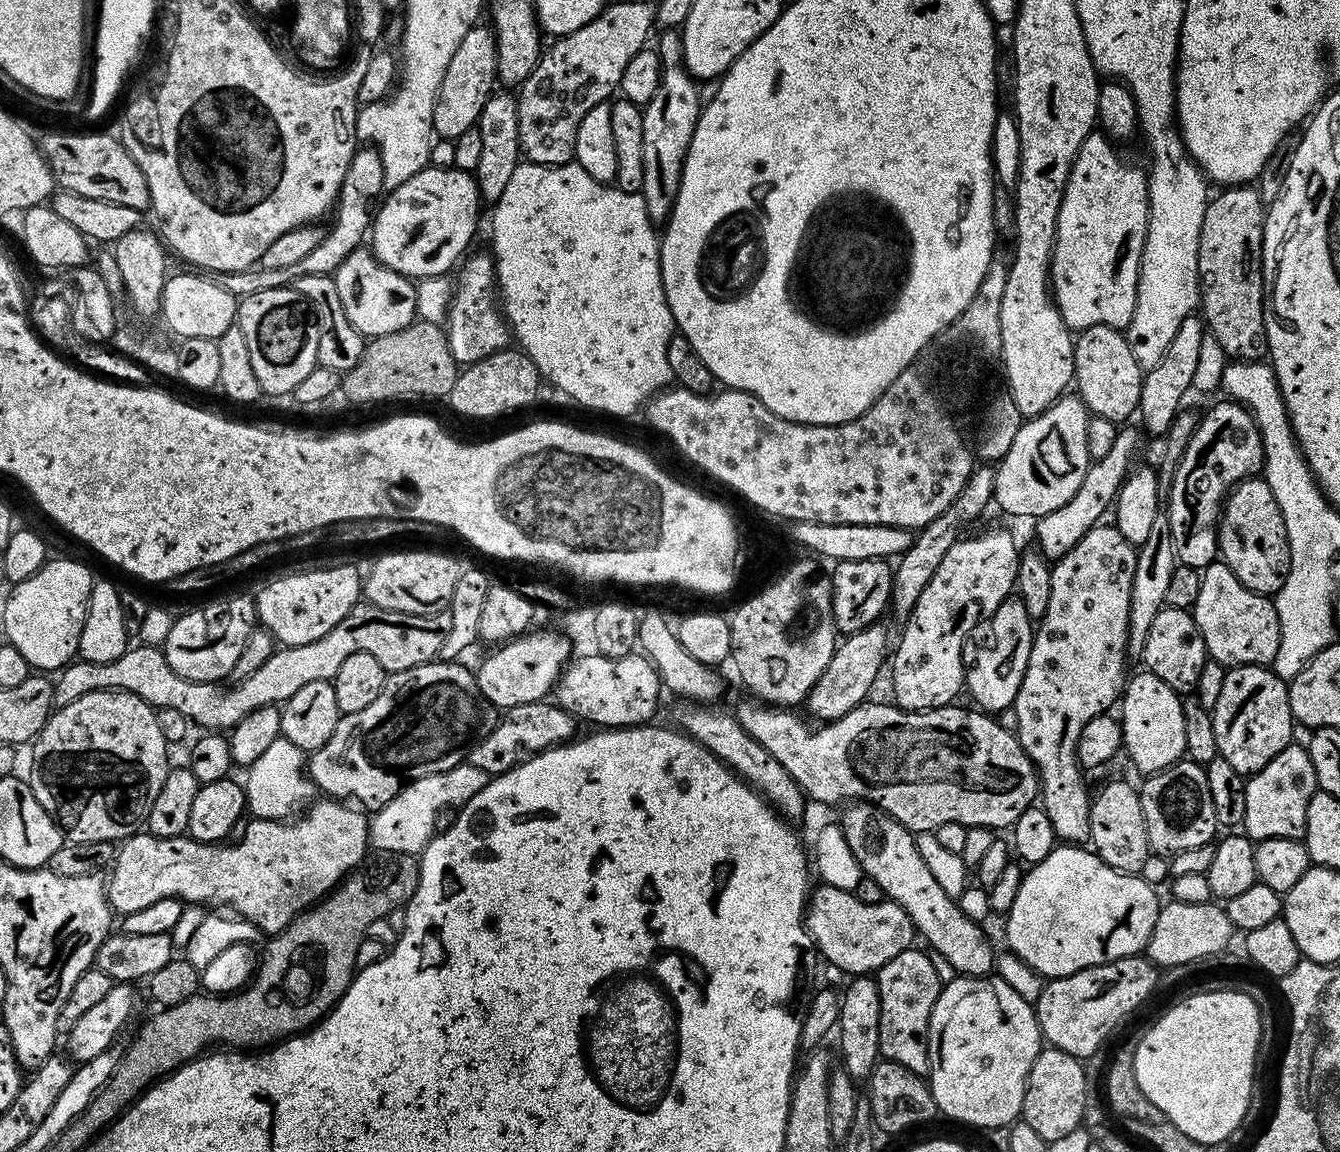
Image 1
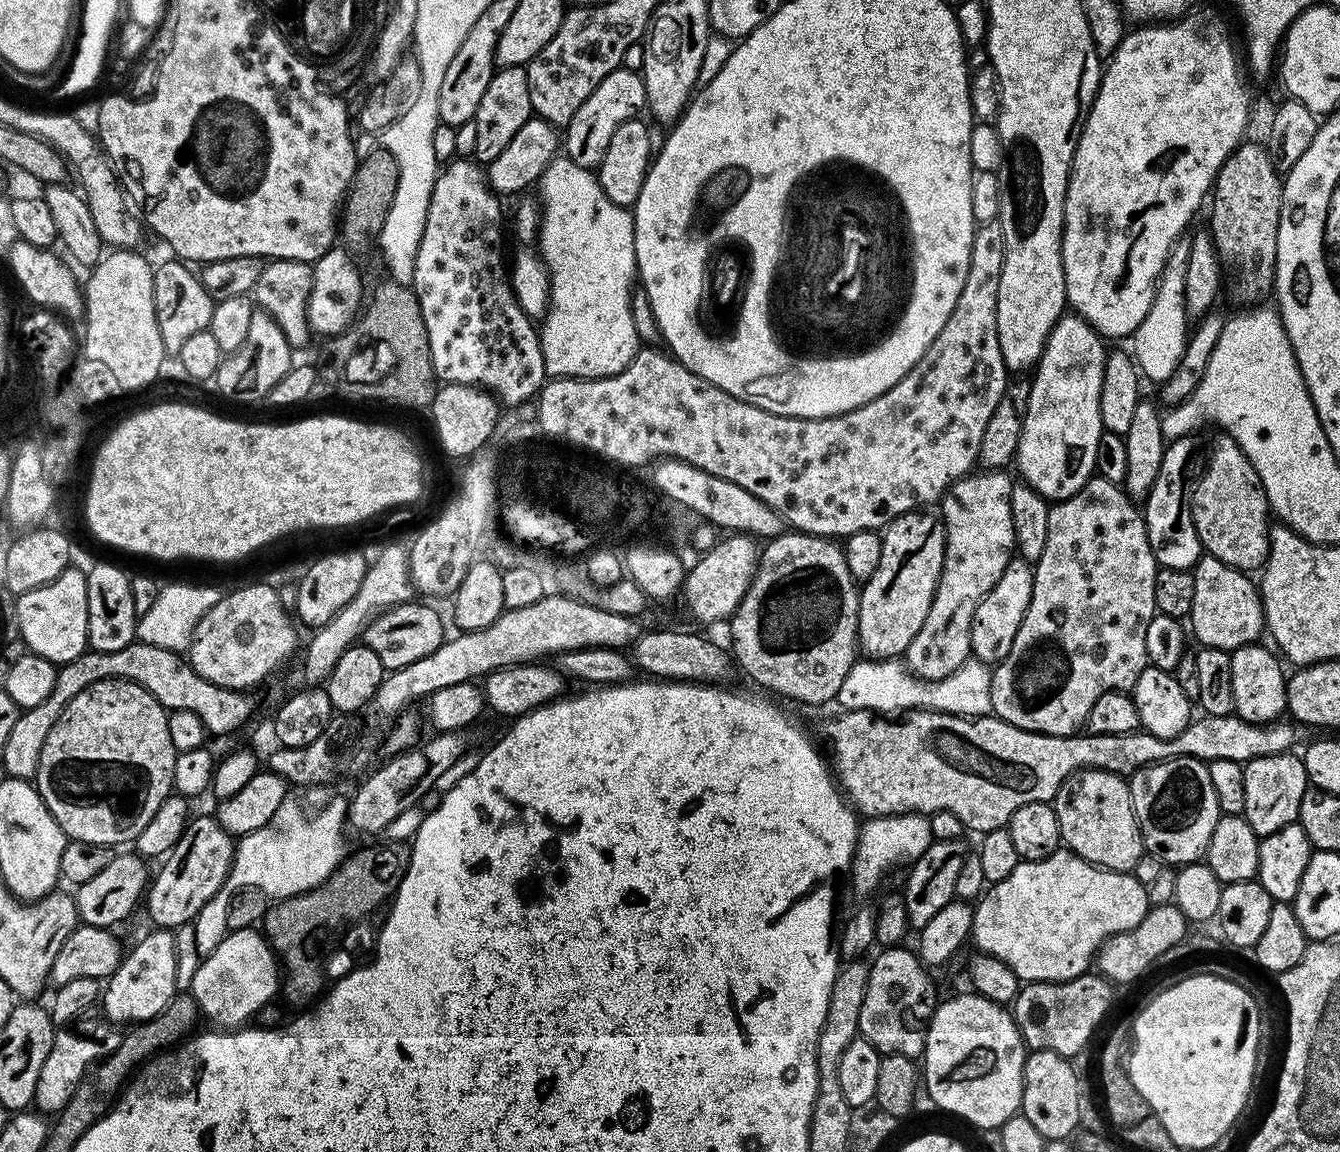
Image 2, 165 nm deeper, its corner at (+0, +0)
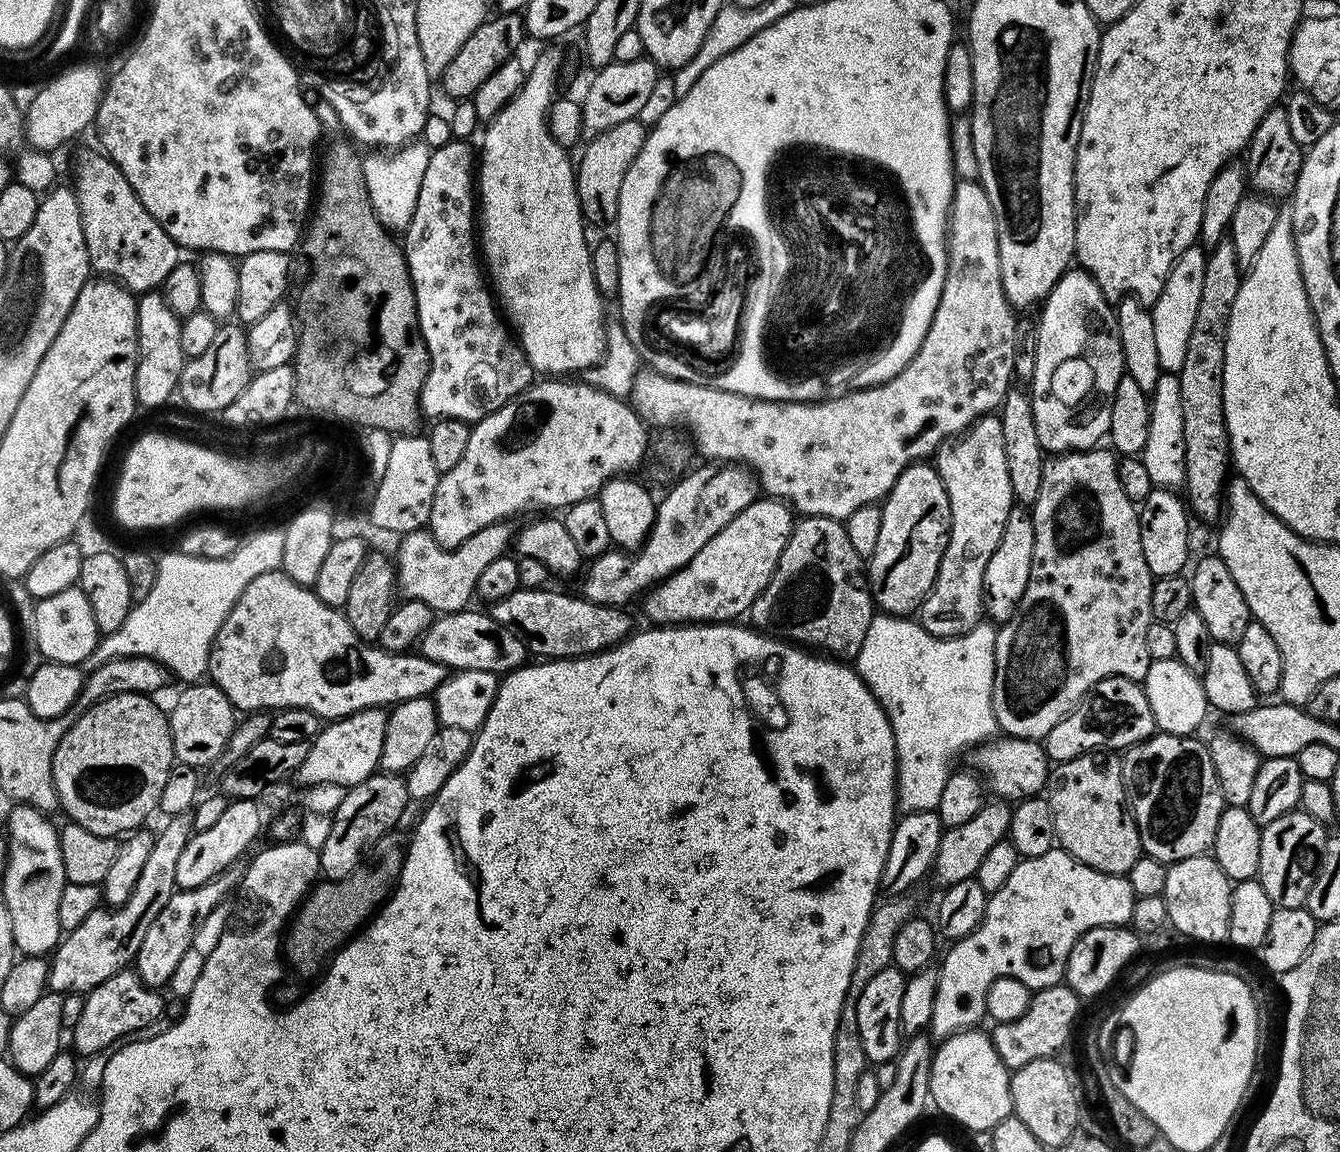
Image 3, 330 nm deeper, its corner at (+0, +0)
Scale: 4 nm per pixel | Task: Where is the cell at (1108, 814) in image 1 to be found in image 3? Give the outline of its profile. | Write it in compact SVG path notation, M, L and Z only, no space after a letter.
M1107 751L1087 752L1073 760L1057 763L1051 769L1046 785L1046 799L1054 814L1054 830L1057 845L1080 864L1105 872L1108 876L1124 876L1130 866L1141 856L1140 831L1136 817L1132 815L1126 803L1124 770L1119 759Z

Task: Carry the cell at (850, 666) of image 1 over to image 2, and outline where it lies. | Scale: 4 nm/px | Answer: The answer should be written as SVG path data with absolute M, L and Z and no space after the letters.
M935 511L907 512L888 523L880 541L882 554L878 567L859 589L858 648L865 657L874 660L895 660L903 657L914 634L922 630L926 614L930 614L930 602L938 590L938 578L944 565L946 532L943 519Z

